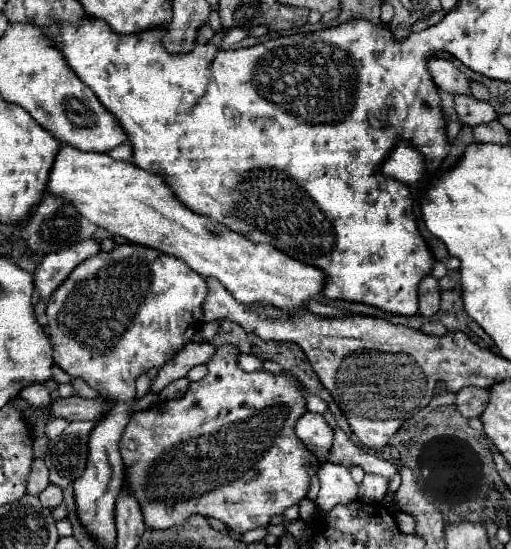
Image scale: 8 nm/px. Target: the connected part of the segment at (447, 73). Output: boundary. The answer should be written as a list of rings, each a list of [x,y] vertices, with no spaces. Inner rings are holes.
[[[433,56],[427,62],[429,74],[433,78],[433,82],[437,84],[437,88],[445,90],[445,92],[467,92],[469,94],[469,80],[465,78],[465,74],[461,74],[451,60]]]

